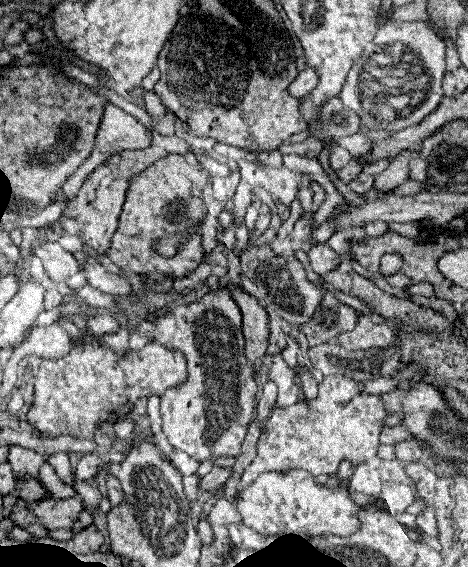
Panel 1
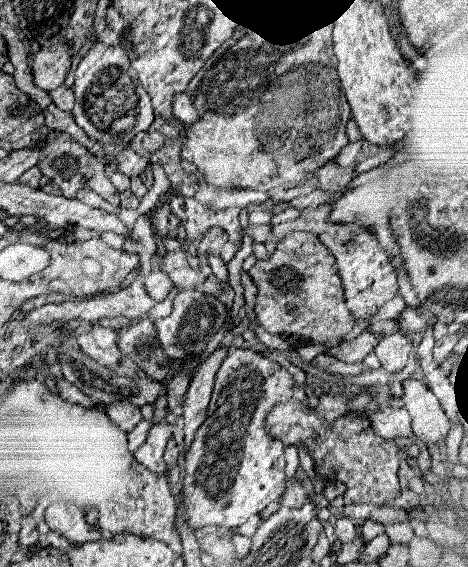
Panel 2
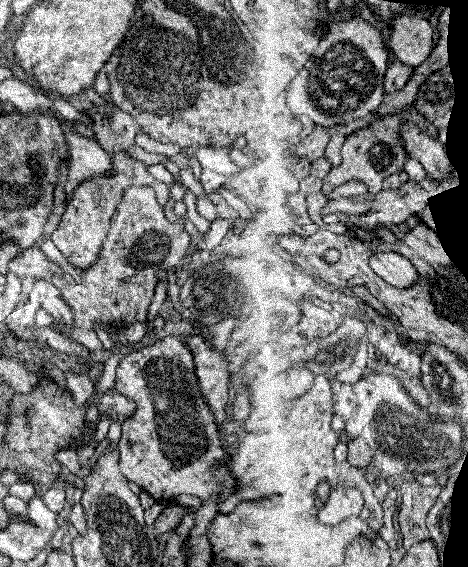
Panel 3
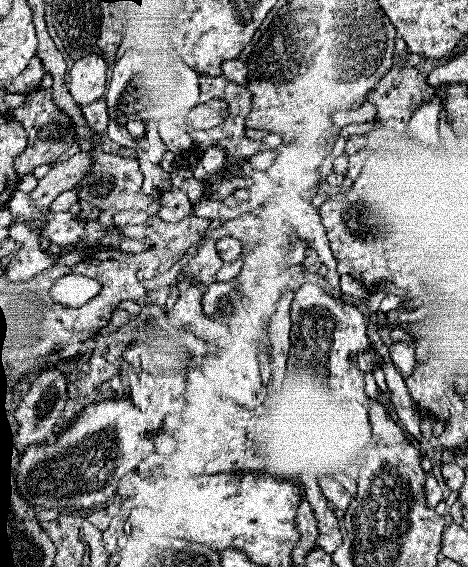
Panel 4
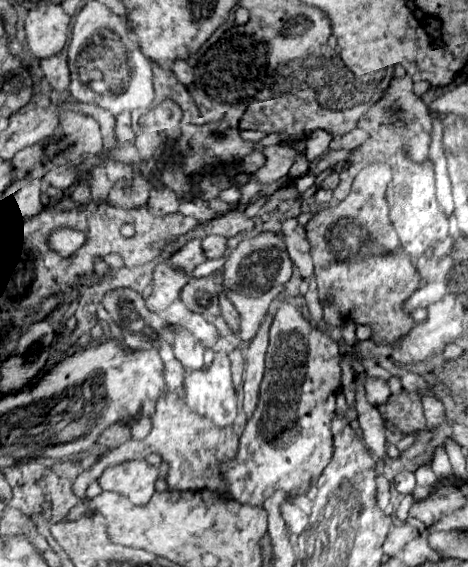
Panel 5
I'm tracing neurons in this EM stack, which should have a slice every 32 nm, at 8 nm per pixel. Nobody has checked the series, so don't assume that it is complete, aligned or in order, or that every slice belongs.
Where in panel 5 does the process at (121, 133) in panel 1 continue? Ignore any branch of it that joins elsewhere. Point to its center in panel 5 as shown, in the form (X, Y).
(418, 150)

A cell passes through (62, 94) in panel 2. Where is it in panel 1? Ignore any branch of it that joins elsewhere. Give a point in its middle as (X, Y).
(454, 83)

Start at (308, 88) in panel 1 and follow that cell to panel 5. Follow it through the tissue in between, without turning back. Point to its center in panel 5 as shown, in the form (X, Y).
(184, 73)

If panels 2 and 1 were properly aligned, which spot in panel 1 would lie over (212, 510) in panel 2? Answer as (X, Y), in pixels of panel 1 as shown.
(221, 444)

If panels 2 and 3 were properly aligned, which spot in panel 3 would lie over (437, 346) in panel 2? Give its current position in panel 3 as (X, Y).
(1, 282)

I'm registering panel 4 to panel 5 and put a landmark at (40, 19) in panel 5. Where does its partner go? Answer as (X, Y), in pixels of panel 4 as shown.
(85, 67)

